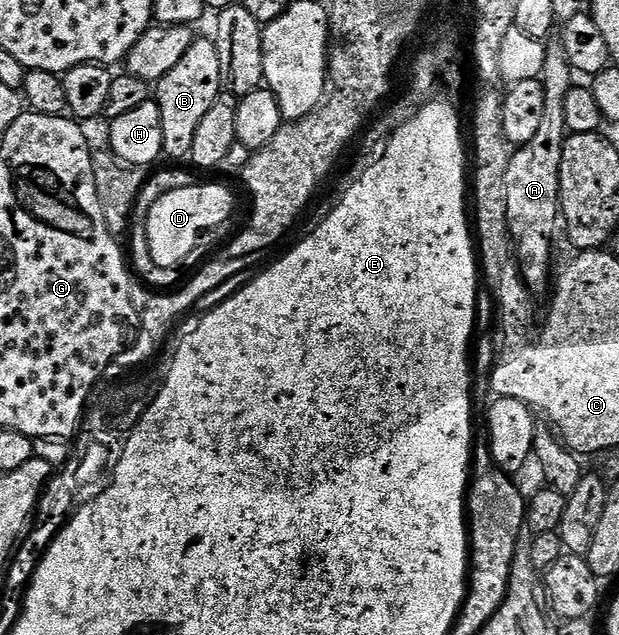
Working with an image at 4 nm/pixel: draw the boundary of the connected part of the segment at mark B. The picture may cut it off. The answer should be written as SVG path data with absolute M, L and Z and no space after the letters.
M198 38L186 52L186 58L170 70L154 84L154 102L162 114L162 146L163 155L169 156L169 161L184 162L192 155L194 133L206 118L210 106L222 95L222 61L220 50L211 39Z

